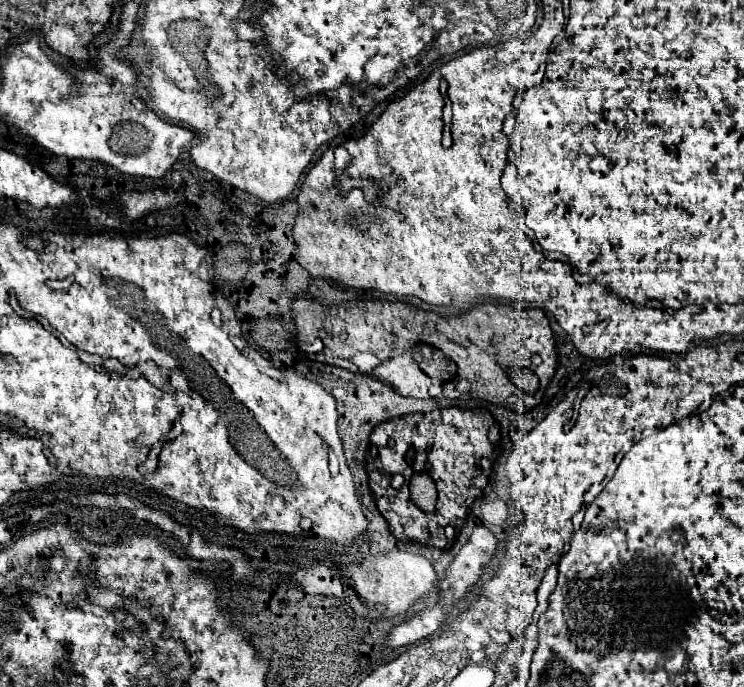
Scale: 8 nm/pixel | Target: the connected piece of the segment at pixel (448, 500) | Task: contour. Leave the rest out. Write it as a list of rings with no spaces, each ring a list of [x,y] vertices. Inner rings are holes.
[[[453,408],[431,414],[407,414],[379,424],[371,434],[367,474],[377,508],[389,522],[391,534],[401,542],[419,542],[439,550],[449,550],[451,546],[445,530],[447,526],[455,532],[463,528],[473,502],[483,496],[483,490],[489,484],[499,444],[499,426],[489,412],[479,414],[473,410]],[[413,472],[425,474],[415,474],[411,478]]]

